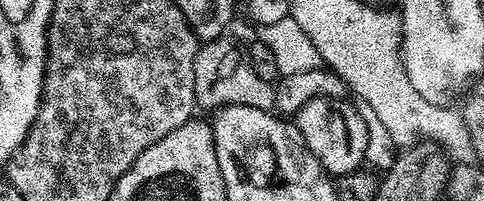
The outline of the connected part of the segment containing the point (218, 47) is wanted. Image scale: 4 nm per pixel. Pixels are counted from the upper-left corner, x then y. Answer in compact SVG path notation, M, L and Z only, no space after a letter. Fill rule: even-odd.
M229 38L204 41L197 49L195 58L196 107L220 110L231 104L252 108L272 109L277 102L277 89L273 84L263 82L251 66L248 55Z

